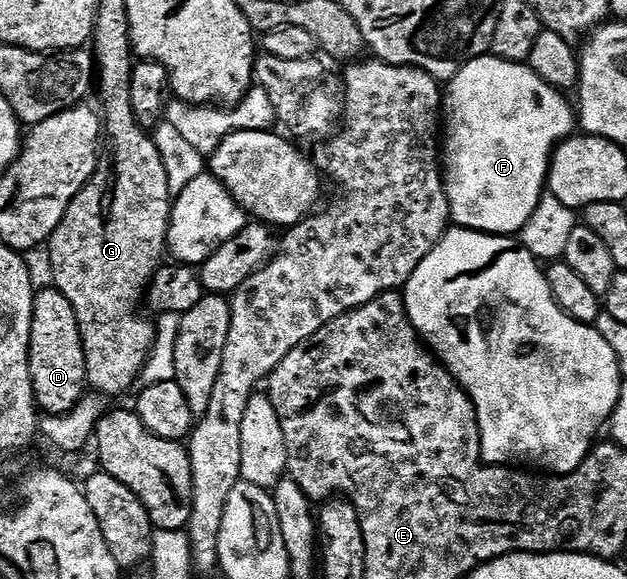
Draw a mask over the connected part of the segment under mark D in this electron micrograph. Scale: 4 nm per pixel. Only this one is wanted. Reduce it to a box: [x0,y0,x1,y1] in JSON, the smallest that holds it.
[28,288,86,416]

